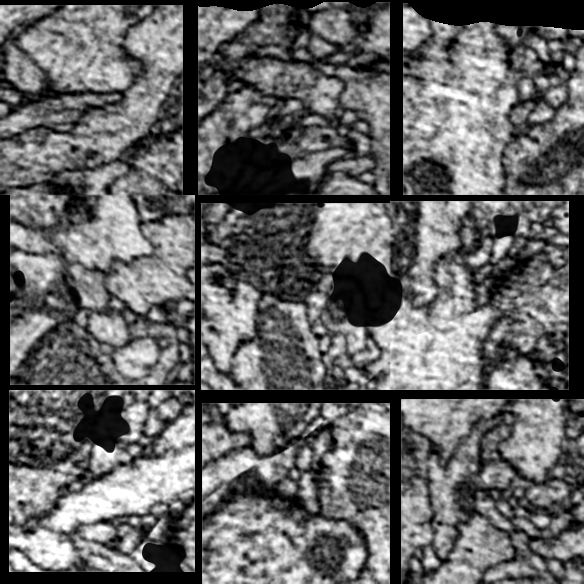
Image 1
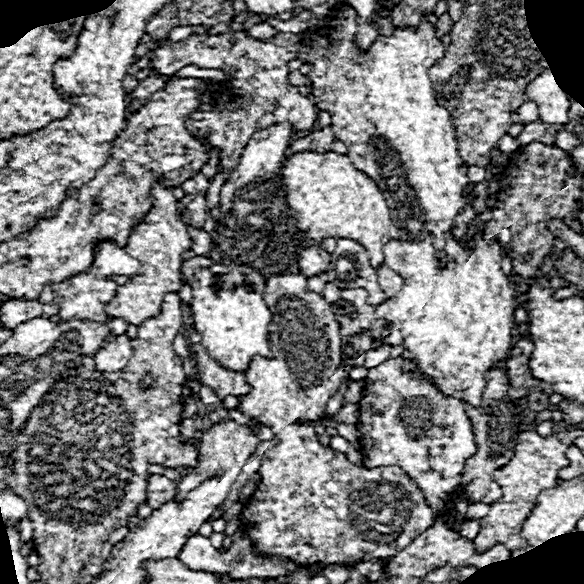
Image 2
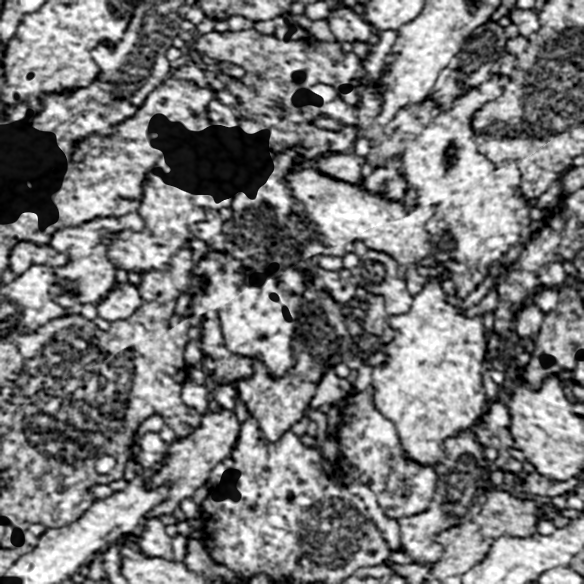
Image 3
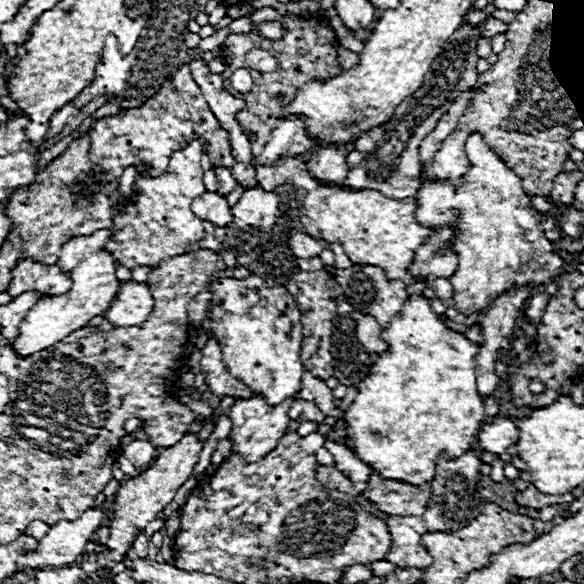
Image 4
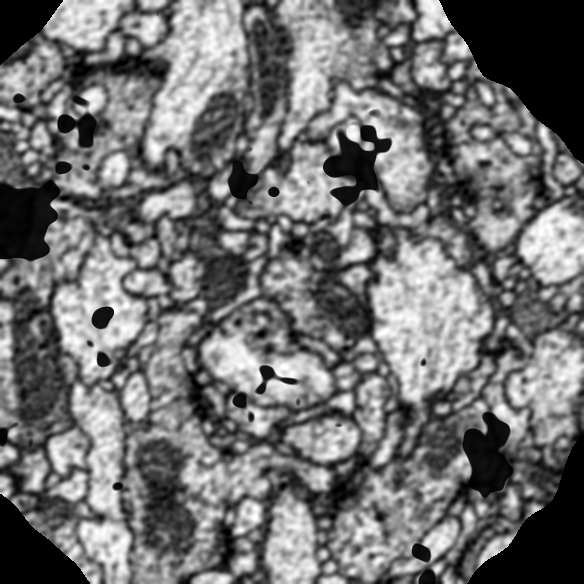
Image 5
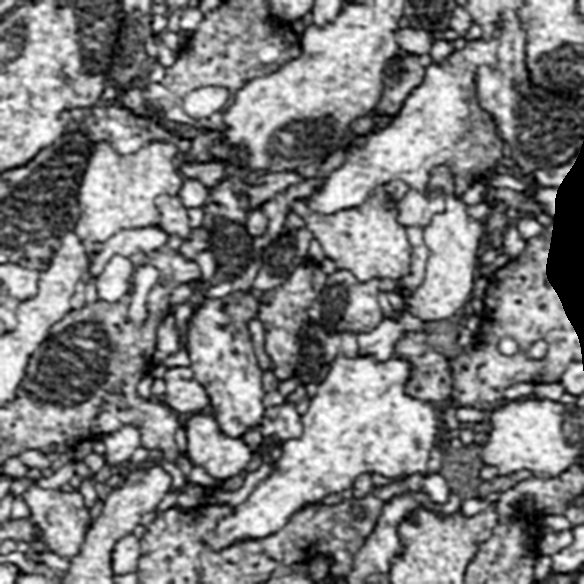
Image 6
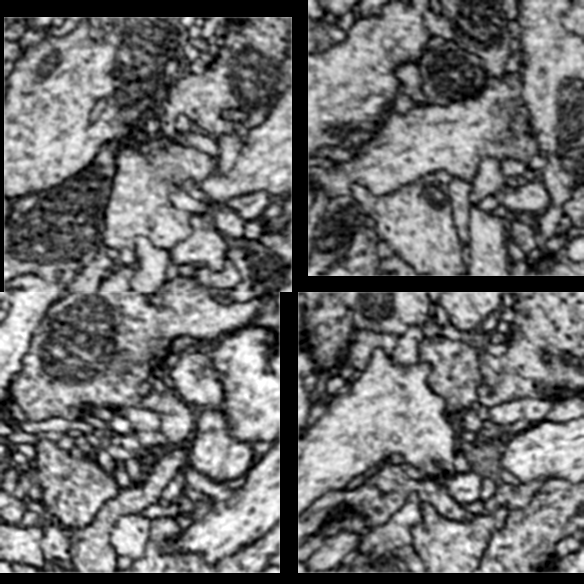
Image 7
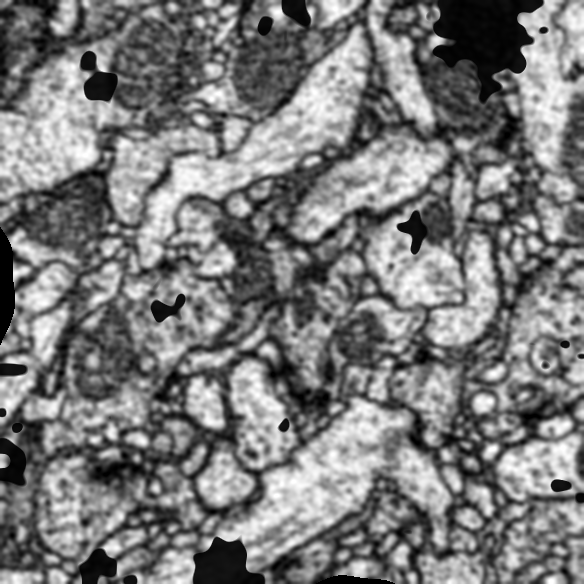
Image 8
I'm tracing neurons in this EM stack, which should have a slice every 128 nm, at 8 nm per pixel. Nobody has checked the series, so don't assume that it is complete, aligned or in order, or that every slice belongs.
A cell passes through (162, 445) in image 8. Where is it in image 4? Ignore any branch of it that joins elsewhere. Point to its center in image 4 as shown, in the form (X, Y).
(140, 452)

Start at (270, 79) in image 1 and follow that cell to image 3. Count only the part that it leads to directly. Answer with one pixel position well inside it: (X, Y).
(276, 117)

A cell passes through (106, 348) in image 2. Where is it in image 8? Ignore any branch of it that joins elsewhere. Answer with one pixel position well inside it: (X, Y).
(322, 109)

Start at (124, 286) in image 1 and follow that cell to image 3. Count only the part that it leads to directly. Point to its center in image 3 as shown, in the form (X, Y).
(168, 210)

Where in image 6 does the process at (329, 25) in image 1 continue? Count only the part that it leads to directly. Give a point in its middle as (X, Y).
(327, 4)

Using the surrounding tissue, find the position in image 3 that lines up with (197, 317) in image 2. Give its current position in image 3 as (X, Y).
(200, 290)

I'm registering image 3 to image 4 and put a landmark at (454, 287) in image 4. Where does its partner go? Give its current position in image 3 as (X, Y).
(454, 284)

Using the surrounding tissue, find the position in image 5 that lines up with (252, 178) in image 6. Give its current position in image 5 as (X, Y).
(196, 209)

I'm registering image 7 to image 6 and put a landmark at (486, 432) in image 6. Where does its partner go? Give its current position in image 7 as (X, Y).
(512, 432)

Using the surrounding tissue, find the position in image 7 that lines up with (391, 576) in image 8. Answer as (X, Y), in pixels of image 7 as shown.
(390, 541)

